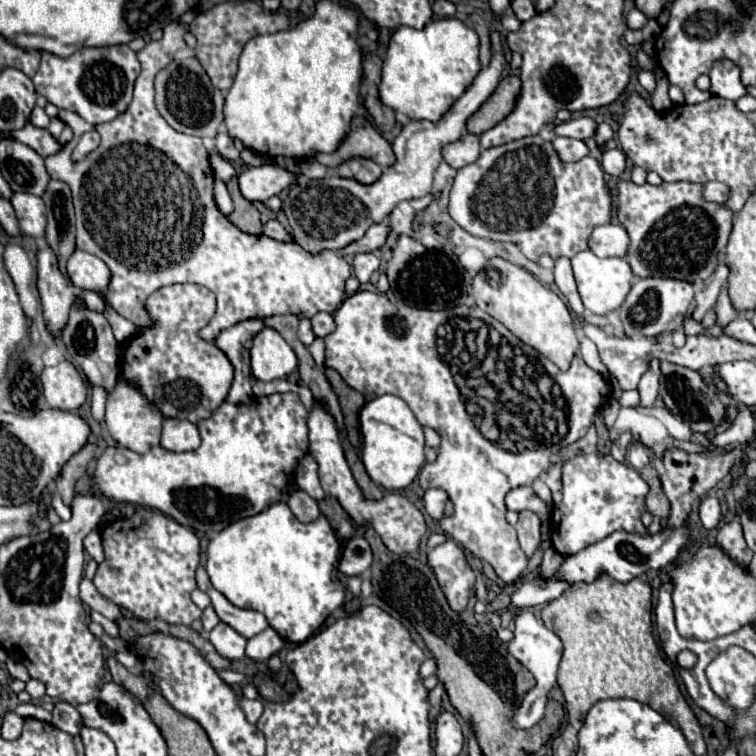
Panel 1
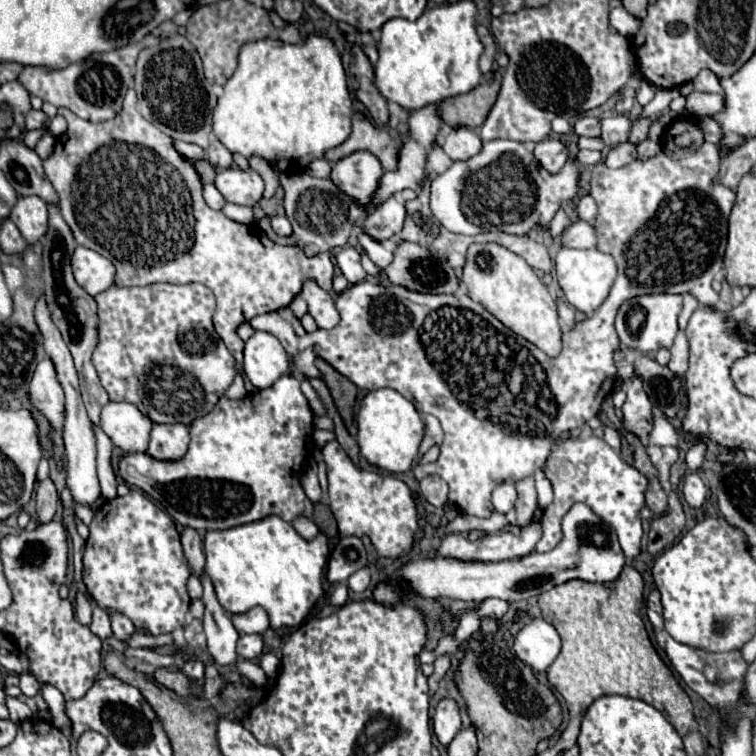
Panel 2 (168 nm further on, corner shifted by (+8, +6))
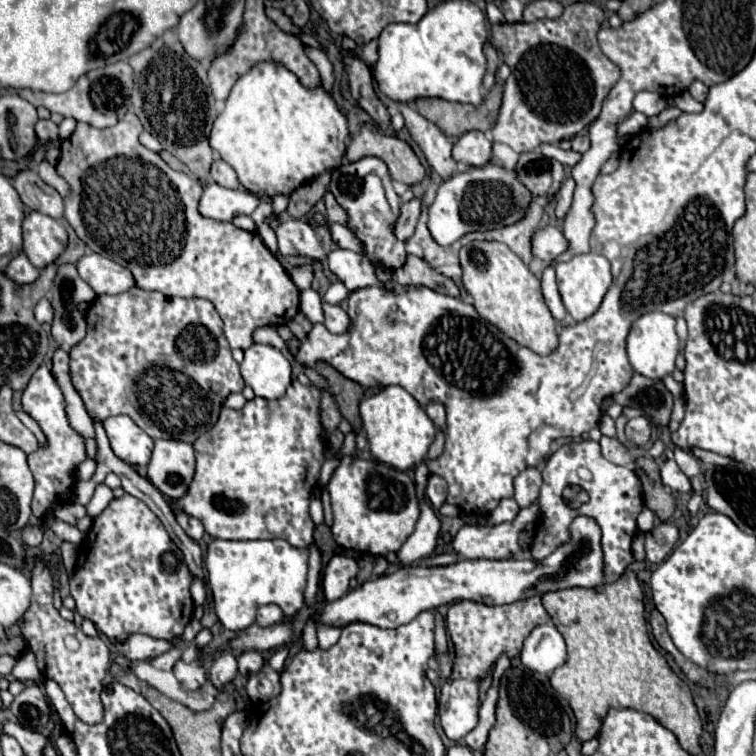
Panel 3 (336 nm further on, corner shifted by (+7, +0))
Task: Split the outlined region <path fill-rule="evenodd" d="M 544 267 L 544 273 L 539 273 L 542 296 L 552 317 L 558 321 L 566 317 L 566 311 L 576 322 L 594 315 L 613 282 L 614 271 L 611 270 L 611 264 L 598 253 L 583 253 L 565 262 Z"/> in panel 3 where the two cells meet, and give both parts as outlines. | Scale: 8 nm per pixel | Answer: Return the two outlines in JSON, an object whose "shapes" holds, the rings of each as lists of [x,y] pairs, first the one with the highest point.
{"shapes":[[[[588,252],[554,266],[564,308],[574,317],[574,321],[584,321],[594,315],[613,282],[614,271],[611,270],[608,259],[598,253]]],[[[552,264],[544,265],[544,267],[546,268],[544,269],[544,273],[539,273],[542,296],[544,297],[546,306],[550,309],[550,313],[552,313],[552,317],[554,317],[554,319],[558,319],[558,321],[562,321],[562,319],[566,317],[566,308],[564,308],[562,298],[557,287],[555,266]]]]}

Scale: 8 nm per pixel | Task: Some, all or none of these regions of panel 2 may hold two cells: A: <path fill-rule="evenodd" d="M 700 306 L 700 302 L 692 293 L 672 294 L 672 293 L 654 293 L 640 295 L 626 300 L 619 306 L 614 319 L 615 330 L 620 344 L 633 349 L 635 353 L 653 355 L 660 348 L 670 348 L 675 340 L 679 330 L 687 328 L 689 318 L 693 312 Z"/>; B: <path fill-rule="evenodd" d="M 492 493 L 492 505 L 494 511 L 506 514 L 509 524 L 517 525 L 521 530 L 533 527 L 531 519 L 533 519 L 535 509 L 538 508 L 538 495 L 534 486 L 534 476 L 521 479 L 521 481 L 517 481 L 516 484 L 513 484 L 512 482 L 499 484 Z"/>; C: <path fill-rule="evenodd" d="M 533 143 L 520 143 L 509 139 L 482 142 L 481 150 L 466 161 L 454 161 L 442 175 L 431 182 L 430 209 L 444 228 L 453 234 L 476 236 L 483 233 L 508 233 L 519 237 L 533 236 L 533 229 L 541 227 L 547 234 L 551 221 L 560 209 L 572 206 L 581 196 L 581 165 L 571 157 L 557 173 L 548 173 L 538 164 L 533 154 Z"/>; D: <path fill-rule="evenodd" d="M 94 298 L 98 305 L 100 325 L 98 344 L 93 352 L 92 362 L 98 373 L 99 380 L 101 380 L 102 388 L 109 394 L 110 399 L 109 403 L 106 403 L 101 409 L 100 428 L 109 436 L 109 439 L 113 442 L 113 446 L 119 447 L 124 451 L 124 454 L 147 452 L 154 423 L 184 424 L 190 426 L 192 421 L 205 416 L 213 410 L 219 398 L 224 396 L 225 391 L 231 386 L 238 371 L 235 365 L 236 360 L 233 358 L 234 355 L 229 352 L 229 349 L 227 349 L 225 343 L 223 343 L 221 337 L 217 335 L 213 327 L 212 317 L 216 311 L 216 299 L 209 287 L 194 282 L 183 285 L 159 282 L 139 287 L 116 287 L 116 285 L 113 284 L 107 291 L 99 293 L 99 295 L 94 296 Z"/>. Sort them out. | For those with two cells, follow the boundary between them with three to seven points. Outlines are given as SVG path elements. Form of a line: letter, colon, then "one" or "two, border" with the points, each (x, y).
A: two, border (682, 294), (681, 309), (677, 318), (677, 325), (680, 329)
B: two, border (516, 484), (517, 498), (506, 514)
C: one
D: two, border (110, 400), (132, 402), (153, 423)

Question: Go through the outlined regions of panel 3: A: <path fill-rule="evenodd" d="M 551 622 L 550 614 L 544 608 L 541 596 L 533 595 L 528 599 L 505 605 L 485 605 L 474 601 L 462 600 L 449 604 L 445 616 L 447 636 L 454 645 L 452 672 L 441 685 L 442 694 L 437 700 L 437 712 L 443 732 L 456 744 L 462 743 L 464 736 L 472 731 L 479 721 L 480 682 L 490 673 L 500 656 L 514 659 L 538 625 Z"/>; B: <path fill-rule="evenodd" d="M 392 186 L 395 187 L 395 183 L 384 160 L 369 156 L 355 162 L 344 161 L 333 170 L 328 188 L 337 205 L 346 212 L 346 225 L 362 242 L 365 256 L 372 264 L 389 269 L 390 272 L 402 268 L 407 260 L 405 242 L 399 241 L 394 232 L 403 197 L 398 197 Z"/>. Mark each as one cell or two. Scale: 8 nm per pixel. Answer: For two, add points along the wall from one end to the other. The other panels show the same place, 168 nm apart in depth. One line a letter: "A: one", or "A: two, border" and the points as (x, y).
A: one
B: one

